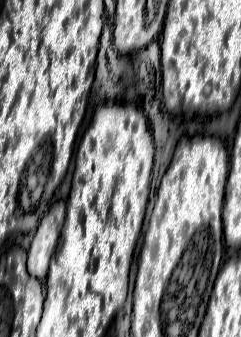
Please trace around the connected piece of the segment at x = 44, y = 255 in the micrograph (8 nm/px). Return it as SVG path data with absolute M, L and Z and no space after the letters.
M57 201L39 221L35 237L31 241L29 257L27 257L27 273L31 277L41 281L47 277L49 261L51 261L51 255L55 253L63 221L65 221L65 203Z

